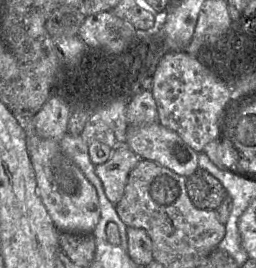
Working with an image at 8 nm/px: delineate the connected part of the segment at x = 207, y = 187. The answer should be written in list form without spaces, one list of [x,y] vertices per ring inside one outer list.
[[[201,168],[187,177],[186,190],[194,206],[208,210],[216,210],[227,195],[222,184]]]

